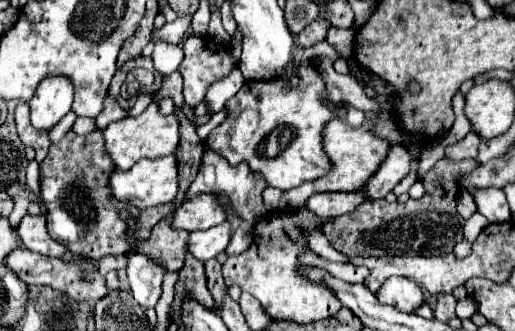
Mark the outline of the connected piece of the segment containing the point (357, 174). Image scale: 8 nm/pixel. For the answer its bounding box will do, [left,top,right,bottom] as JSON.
[278,120,390,210]

